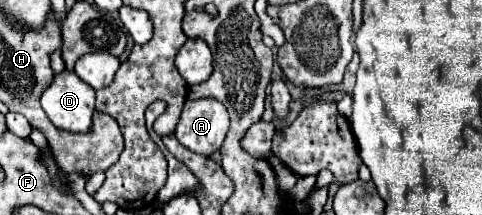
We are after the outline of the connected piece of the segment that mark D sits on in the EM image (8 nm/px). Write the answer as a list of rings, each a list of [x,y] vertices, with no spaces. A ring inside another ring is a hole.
[[[73,71],[55,75],[41,97],[43,111],[51,123],[63,131],[87,133],[95,111],[95,91]]]

